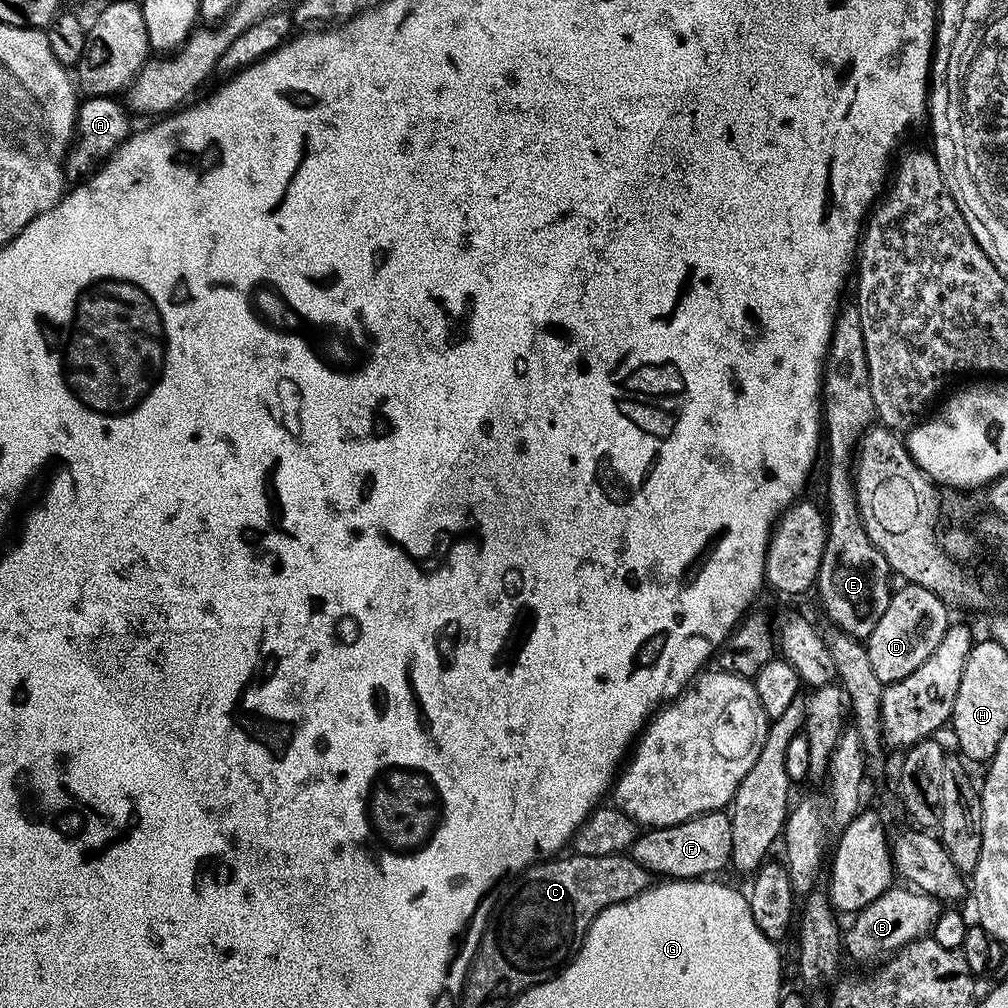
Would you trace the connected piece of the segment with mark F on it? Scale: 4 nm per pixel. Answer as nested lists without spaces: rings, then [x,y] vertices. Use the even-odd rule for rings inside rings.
[[[727,811],[703,812],[692,820],[687,820],[665,828],[650,828],[641,831],[632,843],[630,855],[638,866],[656,878],[668,880],[699,880],[712,878],[725,867],[729,867],[732,859],[732,818]]]

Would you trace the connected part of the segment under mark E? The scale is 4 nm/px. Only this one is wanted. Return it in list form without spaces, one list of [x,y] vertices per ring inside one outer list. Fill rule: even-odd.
[[[854,306],[846,308],[837,315],[828,347],[828,359],[824,361],[822,428],[826,433],[826,456],[828,452],[828,541],[822,554],[818,589],[820,600],[824,603],[824,612],[833,624],[831,627],[864,642],[874,626],[878,626],[878,618],[886,614],[894,583],[891,566],[878,546],[870,542],[862,526],[856,501],[854,457],[860,439],[877,423],[877,418],[870,391],[870,370],[866,362],[866,342],[862,338],[860,311]]]

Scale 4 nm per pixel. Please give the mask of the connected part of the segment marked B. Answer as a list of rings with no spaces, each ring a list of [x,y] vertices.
[[[893,886],[883,892],[878,899],[870,902],[863,910],[855,913],[852,925],[847,925],[842,936],[842,948],[856,964],[880,966],[893,954],[900,951],[913,940],[927,937],[932,925],[940,917],[941,901],[935,900],[925,892],[913,890],[908,886]]]

